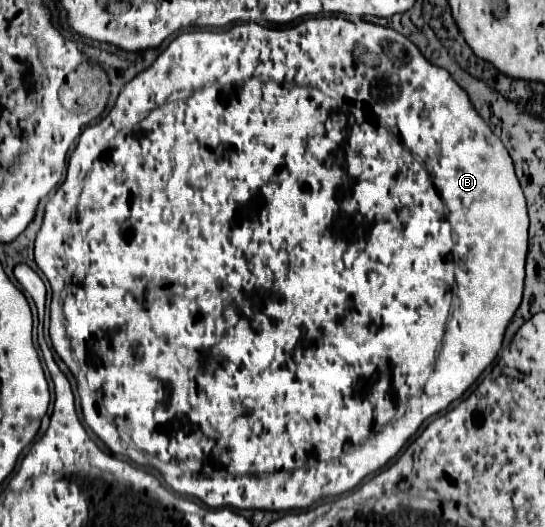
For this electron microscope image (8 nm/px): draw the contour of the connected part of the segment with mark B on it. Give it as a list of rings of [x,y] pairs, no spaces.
[[[316,17],[316,19],[304,19],[304,21],[300,21],[300,23],[296,23],[296,25],[290,25],[290,27],[264,27],[264,25],[258,25],[258,23],[240,23],[240,25],[232,25],[232,27],[230,27],[230,29],[224,29],[224,31],[190,31],[190,33],[182,33],[182,35],[178,35],[178,37],[176,37],[176,39],[174,39],[174,41],[172,41],[172,43],[170,43],[170,45],[168,45],[168,49],[166,49],[166,51],[162,51],[162,53],[160,53],[160,55],[158,55],[158,59],[156,59],[156,61],[154,61],[154,63],[152,63],[152,65],[150,65],[150,67],[148,67],[148,69],[146,69],[146,71],[142,71],[142,73],[138,73],[138,75],[136,75],[136,77],[134,77],[134,79],[132,79],[132,81],[130,81],[130,83],[126,83],[126,85],[124,85],[124,87],[122,87],[122,91],[120,91],[120,95],[118,95],[118,99],[116,99],[116,103],[114,103],[114,107],[112,107],[112,109],[110,109],[110,113],[108,113],[108,115],[106,115],[106,119],[100,119],[100,121],[98,121],[98,123],[94,123],[94,125],[90,125],[90,127],[86,127],[86,129],[84,129],[84,133],[82,133],[82,135],[80,135],[80,139],[78,139],[78,145],[76,145],[76,149],[74,149],[74,151],[72,151],[72,155],[70,155],[70,159],[68,159],[68,173],[66,173],[66,179],[64,179],[64,183],[62,183],[62,185],[60,185],[60,187],[58,187],[58,189],[56,189],[56,193],[54,193],[54,195],[52,195],[52,197],[50,197],[50,199],[48,199],[48,203],[46,203],[46,209],[44,209],[44,221],[42,221],[42,227],[40,227],[40,231],[38,231],[38,235],[36,235],[36,243],[34,243],[34,261],[36,261],[36,265],[38,265],[38,267],[40,267],[40,271],[42,271],[42,273],[44,273],[44,275],[46,275],[46,277],[48,277],[48,281],[50,281],[50,287],[52,287],[52,293],[54,293],[54,295],[52,295],[52,305],[50,305],[50,331],[52,331],[52,333],[50,333],[50,337],[52,337],[52,343],[54,343],[54,339],[60,339],[60,345],[56,345],[56,343],[54,343],[54,349],[56,349],[56,353],[58,353],[58,355],[60,355],[60,359],[62,359],[62,361],[64,361],[64,363],[66,363],[66,365],[68,365],[68,369],[70,369],[70,371],[72,371],[72,375],[74,375],[74,377],[76,377],[76,381],[78,381],[78,395],[80,395],[80,405],[82,405],[82,415],[84,415],[84,422],[85,422],[85,424],[86,424],[86,425],[88,425],[88,427],[90,427],[90,429],[92,429],[92,431],[94,431],[94,433],[96,433],[96,435],[98,435],[98,439],[100,439],[100,441],[102,441],[102,443],[104,443],[104,445],[106,445],[106,447],[108,447],[108,449],[110,449],[110,451],[112,451],[112,453],[114,453],[114,455],[122,455],[122,457],[126,457],[126,459],[130,459],[130,461],[134,461],[134,463],[138,463],[138,465],[142,465],[142,467],[146,467],[146,465],[150,465],[150,467],[154,467],[154,469],[158,469],[158,471],[160,471],[160,473],[162,473],[162,477],[164,477],[164,479],[166,479],[166,483],[168,483],[168,487],[172,487],[172,489],[174,489],[174,491],[176,491],[176,493],[180,493],[180,495],[188,495],[188,497],[196,497],[196,499],[200,499],[200,501],[202,501],[202,503],[206,503],[206,505],[208,505],[208,507],[214,507],[214,509],[218,509],[218,507],[234,507],[234,509],[264,509],[264,511],[290,511],[290,509],[308,509],[308,507],[310,507],[310,505],[312,505],[312,503],[316,503],[316,501],[318,501],[318,499],[324,499],[324,497],[336,497],[336,495],[342,495],[342,493],[346,493],[346,491],[350,491],[350,489],[354,489],[354,487],[356,487],[356,485],[358,485],[358,483],[360,483],[360,481],[362,481],[362,479],[364,479],[364,477],[368,477],[368,475],[372,475],[372,473],[376,473],[376,471],[378,471],[378,469],[382,469],[382,467],[384,467],[384,465],[386,465],[386,463],[388,463],[388,461],[390,461],[390,459],[392,459],[392,457],[396,457],[396,455],[398,455],[398,451],[400,451],[400,449],[402,449],[402,447],[404,447],[404,445],[406,445],[406,441],[408,441],[408,439],[410,439],[410,437],[412,437],[412,435],[414,435],[414,433],[416,433],[416,431],[418,431],[418,427],[420,427],[420,425],[422,425],[422,423],[424,423],[424,421],[426,421],[426,419],[428,419],[428,417],[432,417],[432,415],[436,415],[436,413],[440,413],[440,411],[444,411],[444,409],[446,409],[446,407],[448,407],[448,405],[450,405],[450,403],[452,403],[452,401],[456,401],[456,399],[458,399],[458,397],[462,397],[462,395],[464,395],[464,391],[466,391],[466,389],[468,389],[468,387],[470,387],[470,385],[472,385],[472,383],[474,383],[474,381],[476,381],[476,379],[478,379],[478,377],[480,377],[480,373],[482,373],[482,371],[484,371],[484,369],[486,369],[486,367],[488,367],[488,365],[490,365],[490,363],[492,363],[492,361],[494,361],[494,357],[496,357],[496,353],[498,353],[498,351],[500,351],[500,345],[502,345],[502,337],[504,337],[504,331],[506,331],[506,327],[508,327],[508,323],[510,323],[510,319],[512,319],[512,315],[514,315],[514,311],[516,311],[516,309],[518,309],[518,305],[520,305],[520,301],[522,301],[522,287],[524,287],[524,259],[526,259],[526,249],[528,249],[528,215],[526,215],[526,205],[524,205],[524,195],[522,195],[522,189],[520,189],[520,183],[518,183],[518,179],[516,179],[516,173],[514,173],[514,165],[512,165],[512,159],[510,159],[510,155],[508,155],[508,151],[506,151],[506,149],[504,149],[504,147],[502,147],[502,141],[500,141],[500,139],[498,139],[498,137],[496,137],[496,135],[494,135],[494,133],[492,133],[492,131],[490,131],[490,127],[488,127],[488,125],[486,125],[486,123],[484,123],[484,121],[482,121],[482,117],[480,117],[480,115],[478,115],[478,113],[476,113],[476,111],[474,111],[474,107],[472,107],[472,103],[470,103],[470,99],[468,99],[468,95],[466,95],[466,93],[464,93],[464,91],[462,91],[462,89],[460,89],[460,87],[458,87],[458,85],[456,85],[456,81],[454,81],[454,79],[452,79],[452,77],[450,77],[450,73],[448,73],[448,71],[446,71],[446,69],[440,69],[440,67],[436,67],[436,65],[432,65],[432,63],[428,63],[428,61],[426,61],[426,59],[424,59],[424,55],[422,55],[422,53],[420,53],[420,51],[418,51],[418,49],[416,49],[416,45],[414,45],[414,43],[412,43],[412,41],[410,41],[410,39],[406,39],[406,37],[404,37],[404,35],[400,35],[400,33],[396,33],[396,31],[394,31],[394,29],[388,29],[388,27],[380,27],[380,25],[372,25],[372,23],[366,23],[366,21],[358,21],[358,23],[354,23],[354,21],[348,21],[348,19],[342,19],[342,17]]]

